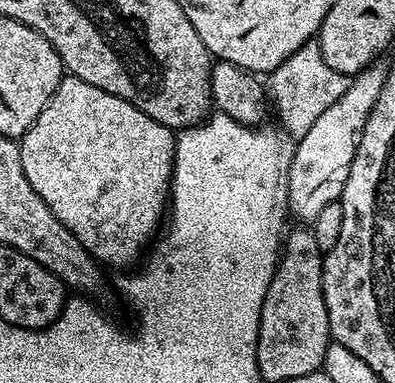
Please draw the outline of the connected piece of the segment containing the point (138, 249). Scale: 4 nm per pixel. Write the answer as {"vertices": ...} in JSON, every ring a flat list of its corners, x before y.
{"vertices":[[65,75,42,114,38,114,18,143,26,182,30,182,42,202,54,210,54,218,58,218,101,265,124,268,145,255,157,235,156,227,159,224,161,227,165,219,176,137,173,129,162,126,162,122,154,122,154,118,142,114,138,106,114,94,106,94,106,90,98,90,98,86,90,86,90,82,82,82,82,78]]}

